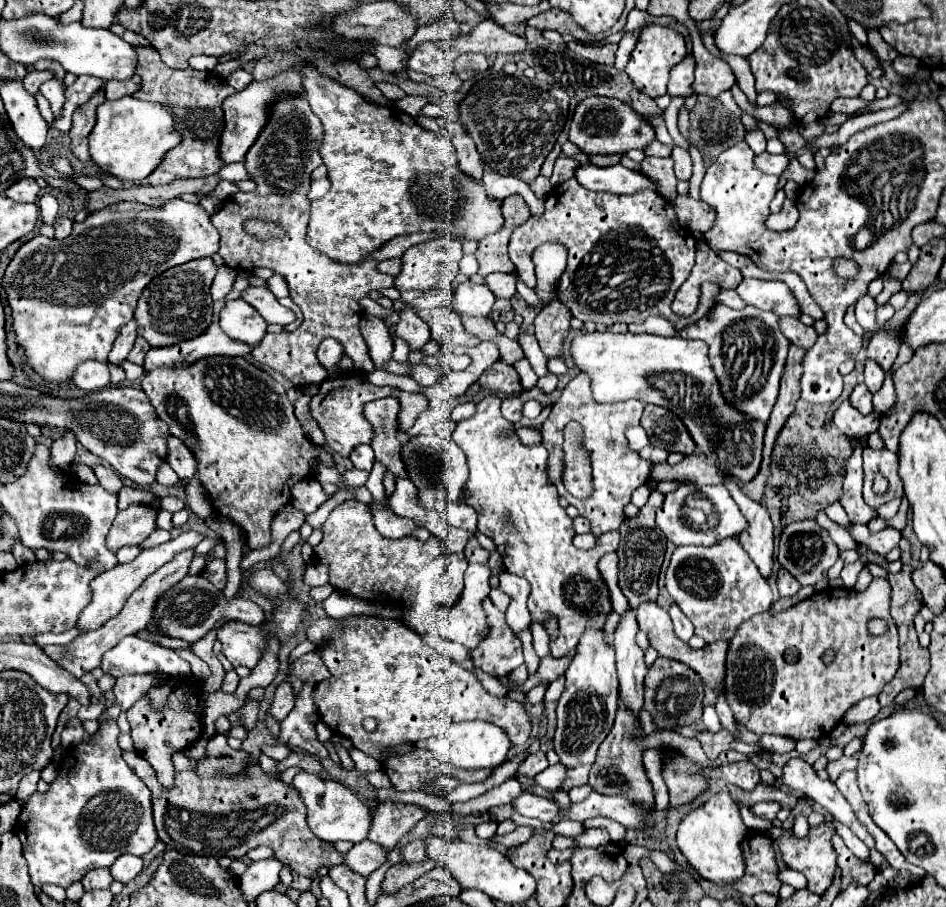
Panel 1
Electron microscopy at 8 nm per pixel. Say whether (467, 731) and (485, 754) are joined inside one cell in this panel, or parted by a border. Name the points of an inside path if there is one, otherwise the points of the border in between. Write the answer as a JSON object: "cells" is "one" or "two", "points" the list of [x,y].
{"cells":"one","points":[[475,742]]}

